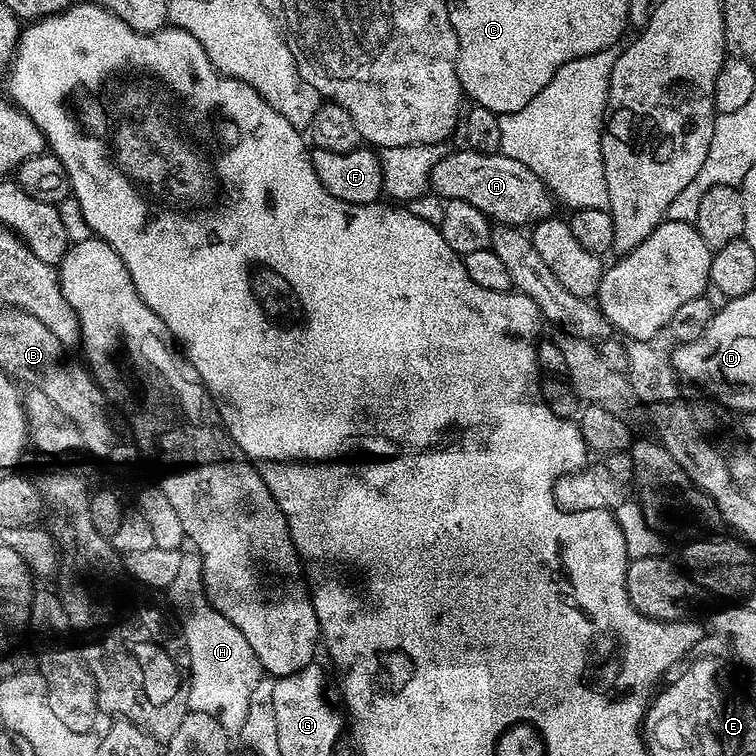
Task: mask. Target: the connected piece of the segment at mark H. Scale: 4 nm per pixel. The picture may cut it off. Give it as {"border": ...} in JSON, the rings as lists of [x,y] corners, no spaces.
{"border":[[[195,550],[185,551],[182,555],[182,563],[178,565],[178,574],[174,582],[166,590],[166,596],[172,599],[176,612],[180,615],[180,628],[184,631],[182,644],[188,648],[188,664],[186,660],[186,672],[188,670],[188,705],[193,712],[210,714],[221,724],[228,734],[239,733],[240,728],[246,722],[246,710],[252,701],[252,694],[261,687],[262,669],[254,650],[250,650],[250,642],[242,635],[242,630],[234,626],[234,622],[227,620],[218,610],[214,610],[204,597],[204,575],[202,574],[202,558]]]}

